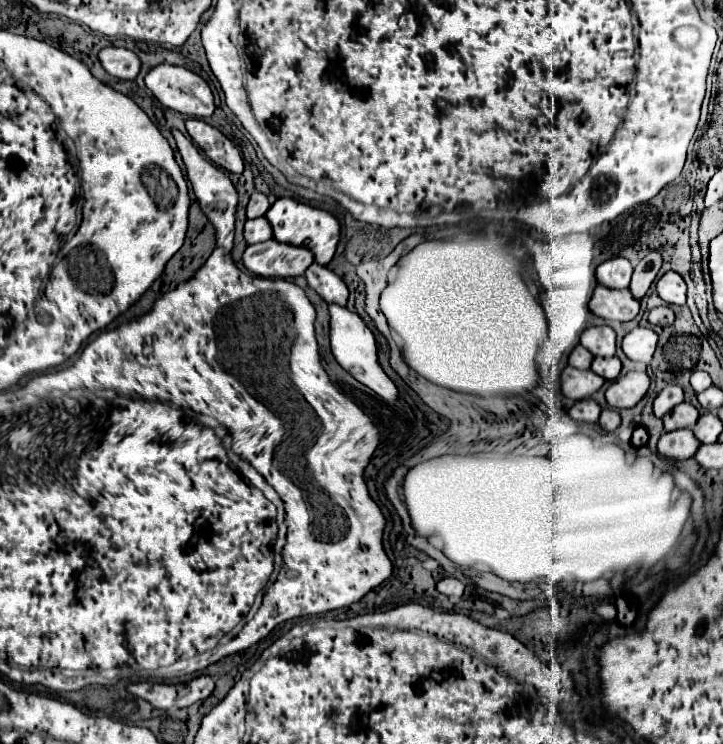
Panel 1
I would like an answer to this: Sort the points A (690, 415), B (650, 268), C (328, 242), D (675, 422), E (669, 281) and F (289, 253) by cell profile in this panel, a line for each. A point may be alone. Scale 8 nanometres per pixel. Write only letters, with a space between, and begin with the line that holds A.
A D
B
C
E
F

